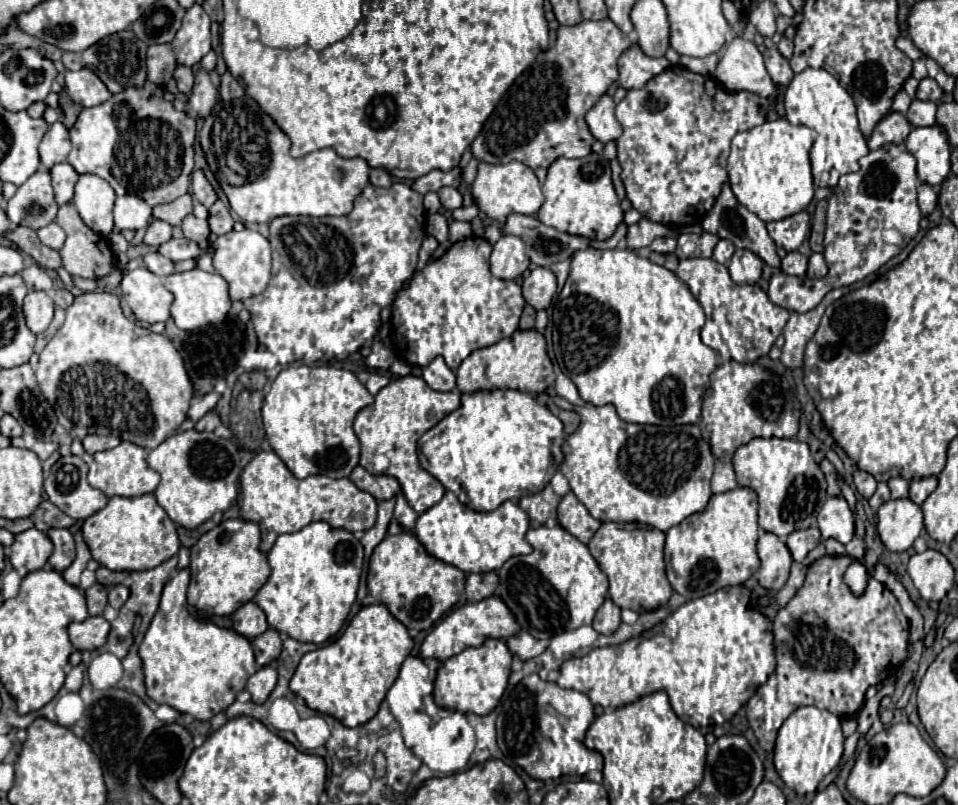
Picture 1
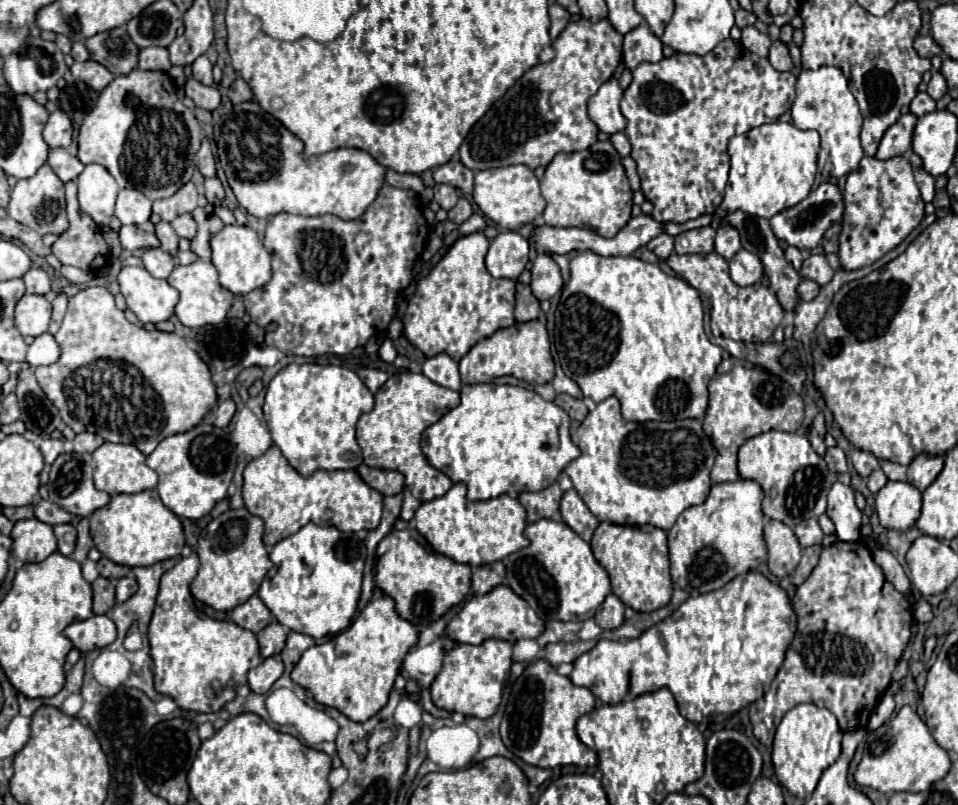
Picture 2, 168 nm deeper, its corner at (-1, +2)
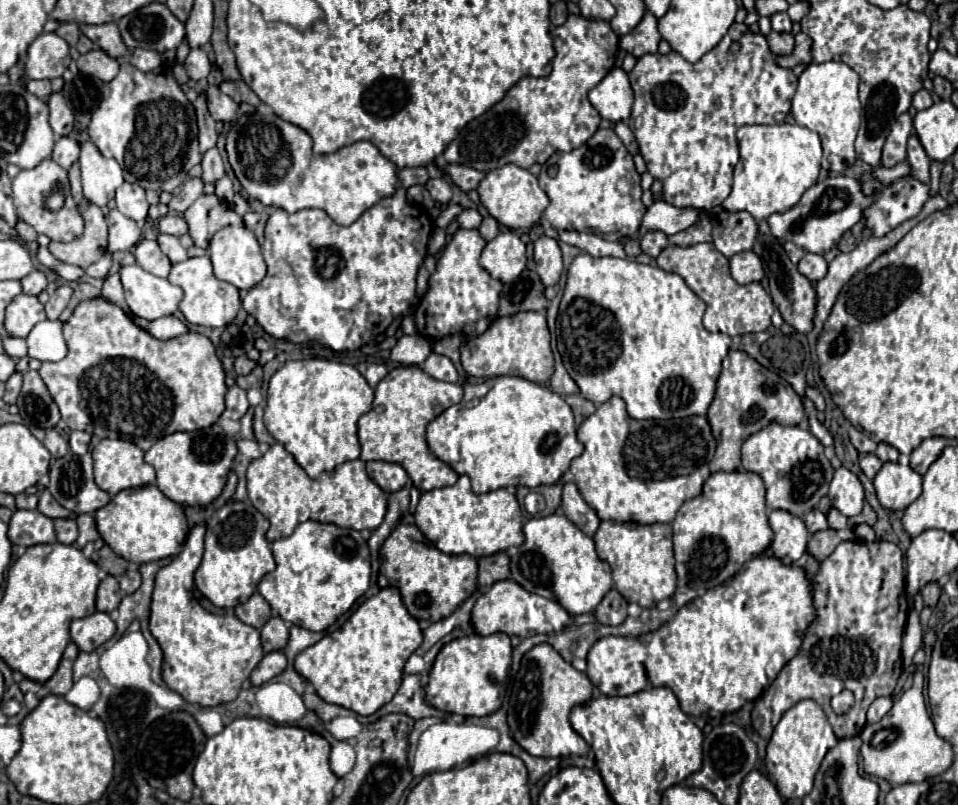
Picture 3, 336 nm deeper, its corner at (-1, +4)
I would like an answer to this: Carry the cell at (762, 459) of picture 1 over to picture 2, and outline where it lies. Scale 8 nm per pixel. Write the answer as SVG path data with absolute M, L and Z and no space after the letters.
M767 431L747 439L739 447L739 475L741 479L753 479L761 485L765 493L761 505L763 515L789 527L795 527L807 517L823 515L827 493L837 481L837 477L829 473L823 457L813 451L805 435L785 431Z

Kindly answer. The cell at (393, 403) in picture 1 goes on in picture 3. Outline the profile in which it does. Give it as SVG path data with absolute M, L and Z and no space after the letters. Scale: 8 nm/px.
M395 367L375 389L371 411L359 419L359 443L363 461L389 461L399 463L409 473L419 491L431 491L453 485L459 475L441 459L437 459L425 441L425 427L451 405L459 403L463 387L459 383L439 381L427 375L421 367Z

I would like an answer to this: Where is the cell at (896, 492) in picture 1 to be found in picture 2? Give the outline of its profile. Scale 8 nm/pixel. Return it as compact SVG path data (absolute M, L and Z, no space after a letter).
M883 461L881 463L881 469L885 471L885 475L887 475L889 481L905 481L905 477L907 477L907 467L903 467L899 463Z

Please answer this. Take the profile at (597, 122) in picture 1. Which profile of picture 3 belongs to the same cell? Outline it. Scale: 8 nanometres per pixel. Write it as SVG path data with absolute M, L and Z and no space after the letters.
M613 67L603 81L589 91L589 101L603 119L609 119L611 123L629 121L633 89L623 67Z

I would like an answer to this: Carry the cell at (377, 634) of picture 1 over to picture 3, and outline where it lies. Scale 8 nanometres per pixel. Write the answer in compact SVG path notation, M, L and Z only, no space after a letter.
M385 587L365 599L337 631L327 633L319 643L301 651L295 659L295 669L327 703L347 707L357 715L371 715L397 693L403 665L421 643L421 627L403 607L399 589Z

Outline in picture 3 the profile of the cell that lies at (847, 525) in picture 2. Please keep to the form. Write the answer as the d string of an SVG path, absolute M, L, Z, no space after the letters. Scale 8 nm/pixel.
M845 467L835 469L835 475L829 487L829 499L833 507L837 507L843 515L847 517L859 515L865 499L865 491L859 477Z

